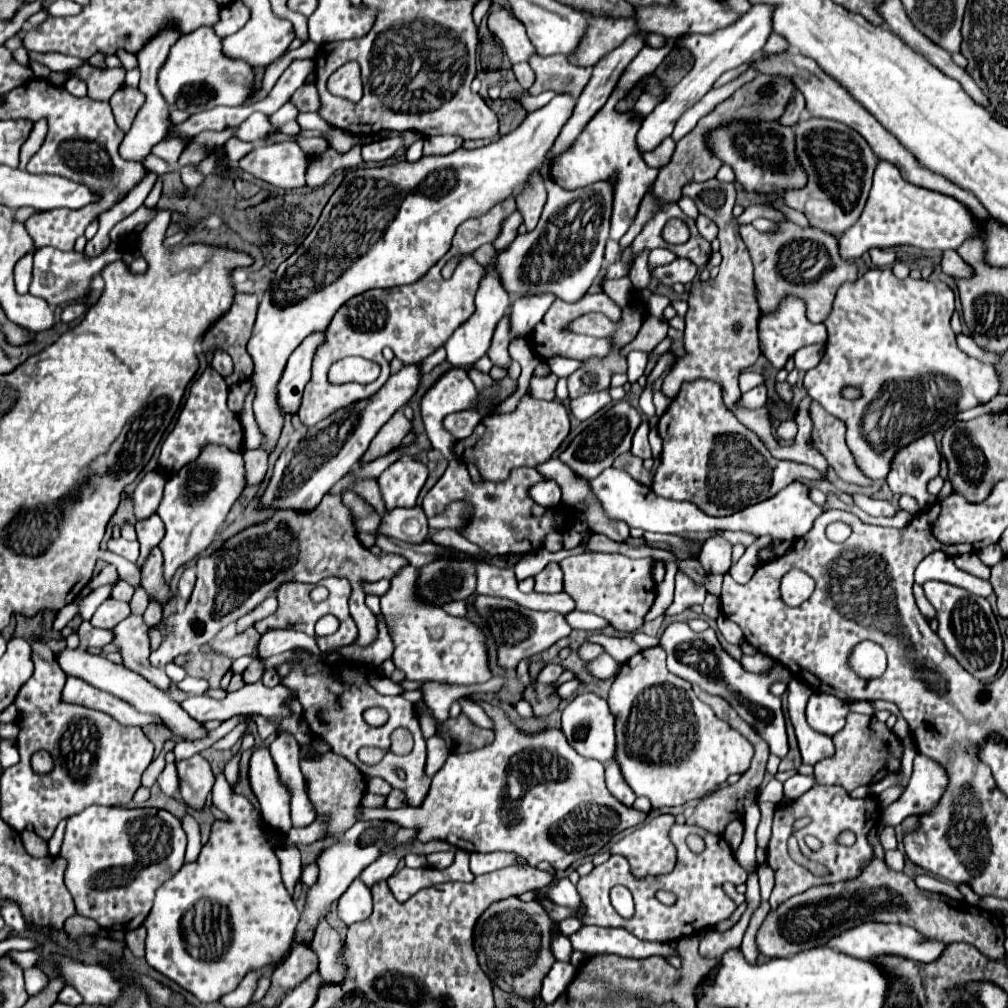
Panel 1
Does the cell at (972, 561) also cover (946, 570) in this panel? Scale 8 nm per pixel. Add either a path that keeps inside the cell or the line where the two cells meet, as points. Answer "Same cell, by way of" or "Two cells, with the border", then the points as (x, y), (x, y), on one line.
Two cells, with the border (953, 556), (954, 563), (960, 569), (963, 569), (964, 571), (971, 573), (972, 575), (976, 575), (976, 577), (981, 577), (982, 579), (989, 579)

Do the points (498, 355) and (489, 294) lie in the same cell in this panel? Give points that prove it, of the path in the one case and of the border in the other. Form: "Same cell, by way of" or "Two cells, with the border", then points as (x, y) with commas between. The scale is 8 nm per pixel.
Two cells, with the border (487, 355), (488, 349), (491, 345), (492, 337), (494, 336), (494, 331), (496, 330), (496, 325), (504, 318), (504, 315), (508, 314)

